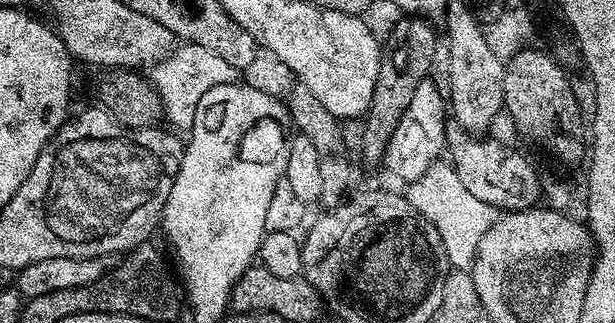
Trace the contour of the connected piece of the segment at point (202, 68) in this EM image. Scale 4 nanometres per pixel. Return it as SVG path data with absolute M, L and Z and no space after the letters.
M185 41L182 44L182 47L181 44L174 46L164 59L151 67L151 82L163 101L165 119L170 123L170 128L181 127L184 123L186 126L187 109L197 107L201 95L207 93L207 89L224 83L236 83L239 79L238 68L232 67L212 47L203 47L196 41Z

